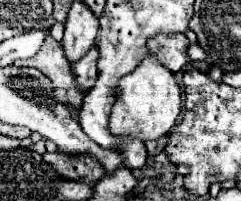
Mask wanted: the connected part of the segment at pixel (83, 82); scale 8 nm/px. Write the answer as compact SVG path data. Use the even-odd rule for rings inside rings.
M92 48L82 60L78 60L76 64L72 64L72 72L76 74L76 84L88 92L94 82L96 82L96 76L98 76L98 70L96 70L96 58L98 58L98 50Z

